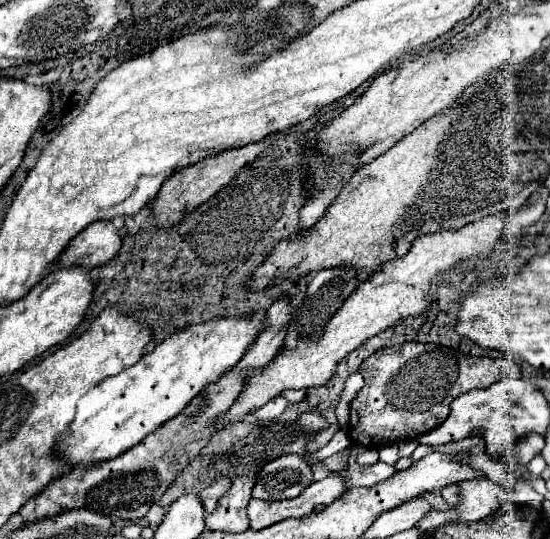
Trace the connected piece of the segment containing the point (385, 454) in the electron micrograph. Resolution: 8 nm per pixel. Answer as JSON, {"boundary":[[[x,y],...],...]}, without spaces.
{"boundary":[[[390,443],[390,445],[380,449],[380,461],[388,463],[388,465],[394,465],[398,459],[400,459],[400,455],[398,455],[398,445],[396,443]]]}

